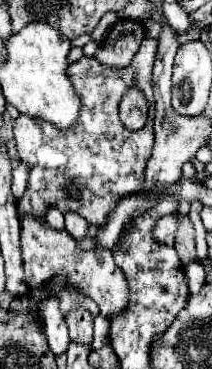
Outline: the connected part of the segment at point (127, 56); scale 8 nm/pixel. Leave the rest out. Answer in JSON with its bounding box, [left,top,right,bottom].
[94,20,146,68]

